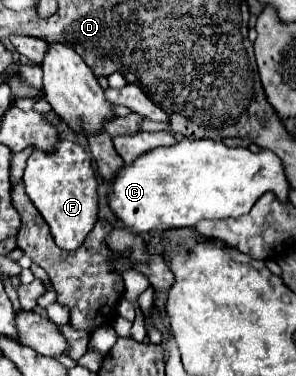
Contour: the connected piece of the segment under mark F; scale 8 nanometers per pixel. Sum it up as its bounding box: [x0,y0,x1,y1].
[23,139,99,251]

